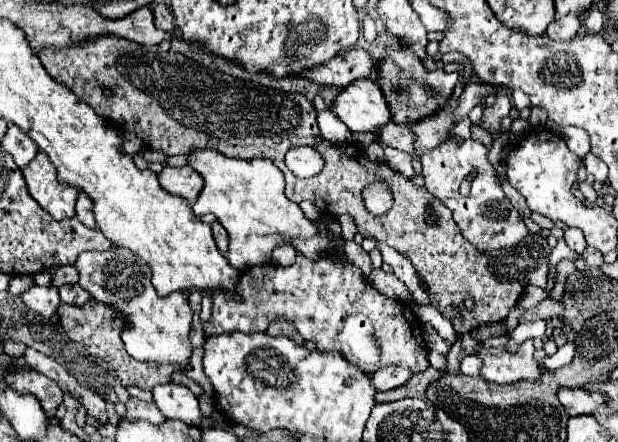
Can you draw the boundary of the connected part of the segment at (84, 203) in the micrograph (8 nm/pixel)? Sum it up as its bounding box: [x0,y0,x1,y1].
[76,192,96,228]

